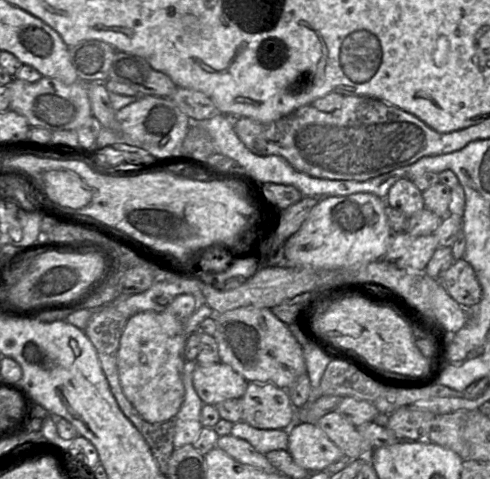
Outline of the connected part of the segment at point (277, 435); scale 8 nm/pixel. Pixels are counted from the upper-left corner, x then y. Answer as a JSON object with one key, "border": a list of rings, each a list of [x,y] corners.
{"border":[[[239,421],[233,425],[230,435],[246,440],[264,455],[274,450],[287,450],[288,447],[288,430],[257,429],[244,421]]]}

